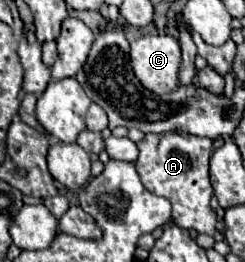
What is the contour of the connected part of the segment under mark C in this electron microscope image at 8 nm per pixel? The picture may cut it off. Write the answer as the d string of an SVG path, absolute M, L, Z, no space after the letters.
M141 36L131 42L131 66L139 82L155 92L169 94L179 86L181 48L173 36Z

